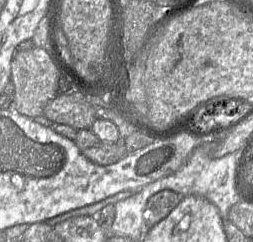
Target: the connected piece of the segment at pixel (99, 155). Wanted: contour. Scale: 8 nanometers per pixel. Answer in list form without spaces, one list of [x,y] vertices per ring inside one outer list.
[[[90,129],[78,130],[74,142],[83,156],[101,166],[114,164],[128,153],[125,138],[120,137],[117,142],[108,143],[98,138]]]

